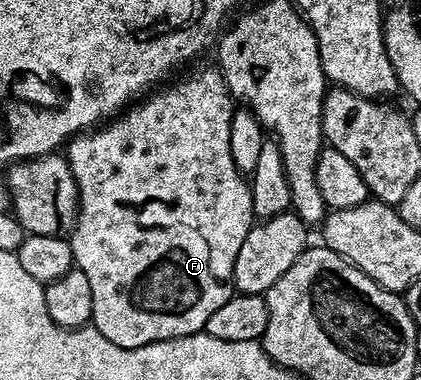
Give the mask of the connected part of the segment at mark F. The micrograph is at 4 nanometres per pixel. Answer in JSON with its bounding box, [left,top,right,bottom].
[64,66,256,348]

